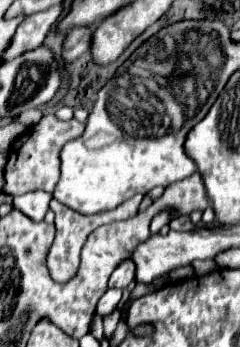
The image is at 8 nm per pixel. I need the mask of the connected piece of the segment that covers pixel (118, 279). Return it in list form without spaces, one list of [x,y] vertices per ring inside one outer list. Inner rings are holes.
[[[122,261],[116,269],[114,269],[114,273],[112,273],[112,277],[110,277],[110,283],[108,283],[108,287],[116,287],[116,289],[124,289],[128,283],[132,283],[134,281],[134,277],[136,277],[136,265],[132,265],[132,261]]]

